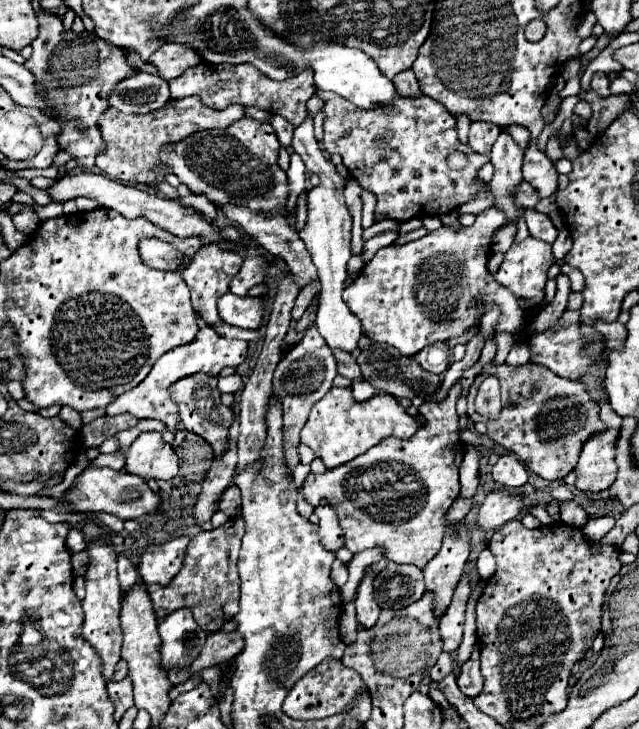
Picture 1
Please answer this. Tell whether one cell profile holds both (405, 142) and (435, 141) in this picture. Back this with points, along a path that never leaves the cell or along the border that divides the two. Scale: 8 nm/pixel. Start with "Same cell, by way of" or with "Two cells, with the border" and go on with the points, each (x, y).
Same cell, by way of (420, 145)

